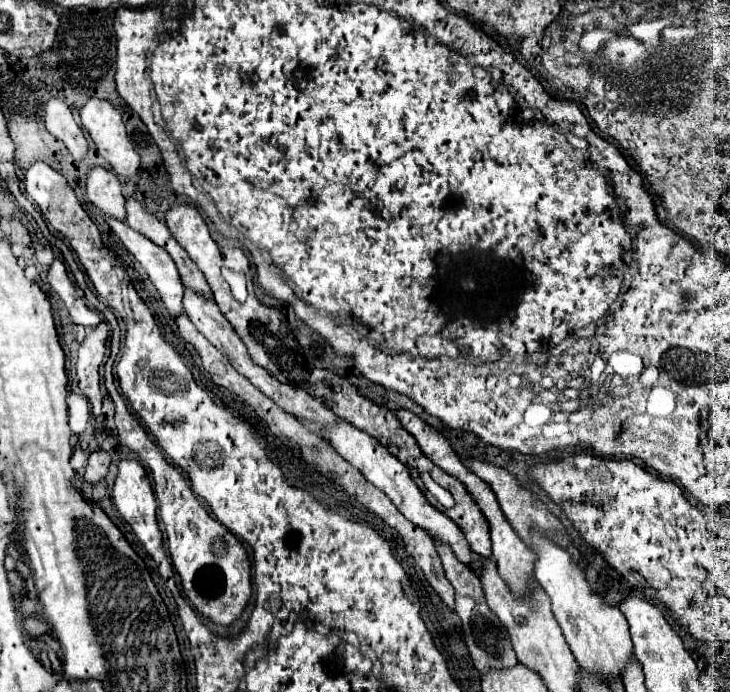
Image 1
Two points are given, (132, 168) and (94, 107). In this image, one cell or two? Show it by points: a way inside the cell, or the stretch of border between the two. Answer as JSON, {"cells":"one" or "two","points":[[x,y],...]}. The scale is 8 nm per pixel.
{"cells":"one","points":[[111,139]]}

